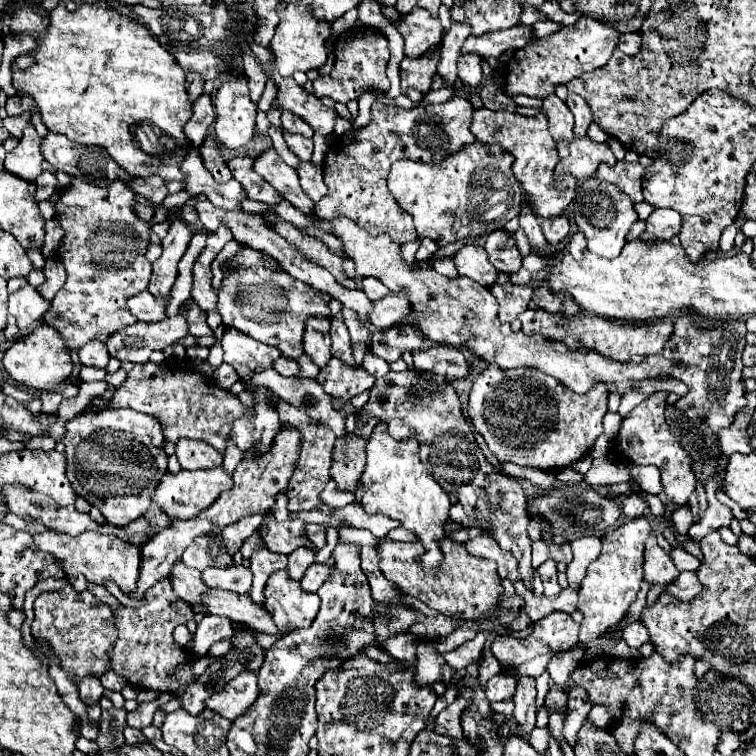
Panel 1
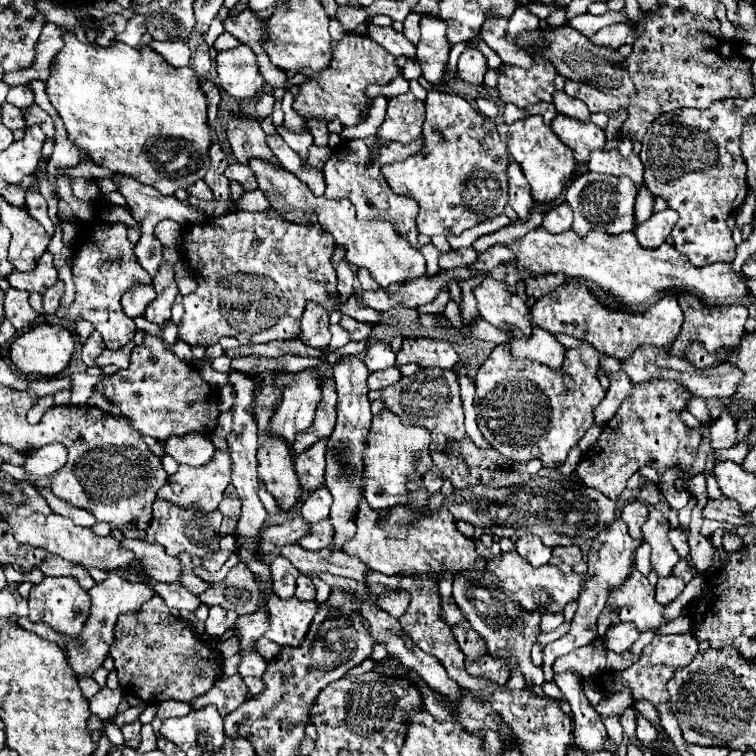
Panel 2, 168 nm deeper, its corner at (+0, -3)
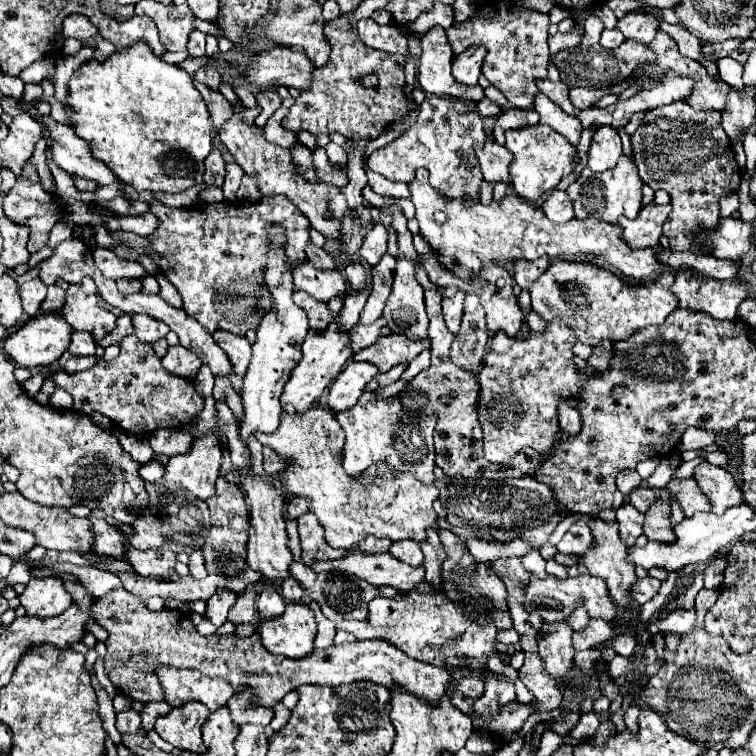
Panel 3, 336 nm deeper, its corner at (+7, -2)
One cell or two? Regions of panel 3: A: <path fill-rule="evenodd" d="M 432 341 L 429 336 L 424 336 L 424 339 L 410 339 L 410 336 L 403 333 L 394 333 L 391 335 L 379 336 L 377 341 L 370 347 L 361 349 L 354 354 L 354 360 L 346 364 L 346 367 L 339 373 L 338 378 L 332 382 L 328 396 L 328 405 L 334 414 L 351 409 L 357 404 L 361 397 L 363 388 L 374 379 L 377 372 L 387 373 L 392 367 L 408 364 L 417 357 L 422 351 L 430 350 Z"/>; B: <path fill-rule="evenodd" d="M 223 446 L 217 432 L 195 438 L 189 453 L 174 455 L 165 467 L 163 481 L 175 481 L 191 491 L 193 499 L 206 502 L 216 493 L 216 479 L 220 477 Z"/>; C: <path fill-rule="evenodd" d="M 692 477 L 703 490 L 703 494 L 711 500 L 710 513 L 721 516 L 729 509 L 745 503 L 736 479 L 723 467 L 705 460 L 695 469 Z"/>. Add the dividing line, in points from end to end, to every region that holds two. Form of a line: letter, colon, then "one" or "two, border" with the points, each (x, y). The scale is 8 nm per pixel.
A: two, border (354, 360), (367, 360), (378, 371)
B: one
C: one

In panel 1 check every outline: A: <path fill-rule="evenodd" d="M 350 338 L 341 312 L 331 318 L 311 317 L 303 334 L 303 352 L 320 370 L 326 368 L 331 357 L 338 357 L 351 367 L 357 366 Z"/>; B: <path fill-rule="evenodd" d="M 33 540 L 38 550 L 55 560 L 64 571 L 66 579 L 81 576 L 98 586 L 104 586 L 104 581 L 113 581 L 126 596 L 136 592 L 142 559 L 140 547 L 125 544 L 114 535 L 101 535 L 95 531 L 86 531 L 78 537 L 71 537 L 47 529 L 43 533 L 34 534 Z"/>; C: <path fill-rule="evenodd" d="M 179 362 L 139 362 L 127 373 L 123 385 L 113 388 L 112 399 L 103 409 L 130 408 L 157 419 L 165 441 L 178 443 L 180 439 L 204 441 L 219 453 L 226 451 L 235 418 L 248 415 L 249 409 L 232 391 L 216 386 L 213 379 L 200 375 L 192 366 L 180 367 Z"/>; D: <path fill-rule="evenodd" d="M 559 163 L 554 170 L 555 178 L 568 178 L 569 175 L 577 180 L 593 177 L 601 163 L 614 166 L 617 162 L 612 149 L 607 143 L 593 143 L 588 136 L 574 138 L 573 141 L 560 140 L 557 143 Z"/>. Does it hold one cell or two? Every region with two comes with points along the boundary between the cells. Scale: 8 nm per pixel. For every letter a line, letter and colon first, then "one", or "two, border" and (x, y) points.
A: two, border (329, 318), (330, 351), (333, 356)
B: one
C: one
D: one

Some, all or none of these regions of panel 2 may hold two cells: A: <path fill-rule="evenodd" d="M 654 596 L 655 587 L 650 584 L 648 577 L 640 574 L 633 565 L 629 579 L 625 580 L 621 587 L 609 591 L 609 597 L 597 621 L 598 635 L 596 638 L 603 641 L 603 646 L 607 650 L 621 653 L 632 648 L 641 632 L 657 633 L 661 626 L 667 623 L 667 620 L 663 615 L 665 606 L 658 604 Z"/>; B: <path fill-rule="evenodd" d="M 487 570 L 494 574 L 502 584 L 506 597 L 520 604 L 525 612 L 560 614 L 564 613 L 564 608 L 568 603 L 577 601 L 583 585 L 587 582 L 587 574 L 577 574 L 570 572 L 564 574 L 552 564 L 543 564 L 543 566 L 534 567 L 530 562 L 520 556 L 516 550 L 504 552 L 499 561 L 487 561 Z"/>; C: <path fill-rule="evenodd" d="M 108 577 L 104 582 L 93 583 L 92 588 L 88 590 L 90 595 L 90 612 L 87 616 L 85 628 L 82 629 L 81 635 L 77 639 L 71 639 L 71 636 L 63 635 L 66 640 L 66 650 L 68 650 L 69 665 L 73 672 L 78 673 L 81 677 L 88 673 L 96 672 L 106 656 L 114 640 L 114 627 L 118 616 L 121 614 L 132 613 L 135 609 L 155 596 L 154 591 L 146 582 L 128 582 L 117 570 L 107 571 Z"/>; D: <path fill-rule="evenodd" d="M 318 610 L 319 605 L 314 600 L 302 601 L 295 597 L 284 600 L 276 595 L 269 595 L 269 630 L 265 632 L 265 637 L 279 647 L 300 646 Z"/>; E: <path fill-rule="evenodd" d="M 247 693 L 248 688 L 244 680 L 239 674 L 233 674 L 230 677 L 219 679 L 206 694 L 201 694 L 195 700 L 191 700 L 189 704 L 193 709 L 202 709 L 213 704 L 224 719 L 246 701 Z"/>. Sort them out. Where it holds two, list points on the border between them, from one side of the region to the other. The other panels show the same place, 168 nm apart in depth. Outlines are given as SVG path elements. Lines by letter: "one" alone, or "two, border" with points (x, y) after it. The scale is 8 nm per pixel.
A: two, border (640, 632), (633, 622), (613, 622), (605, 631), (602, 639)
B: one
C: one
D: one
E: one

